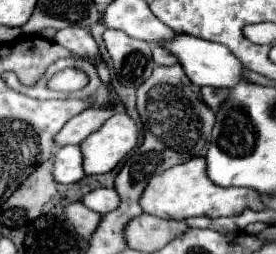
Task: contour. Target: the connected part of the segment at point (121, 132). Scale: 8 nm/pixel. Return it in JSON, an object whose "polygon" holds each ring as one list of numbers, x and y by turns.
{"polygon":[[114,113,98,131,82,143,84,173,100,175,112,171,138,141,136,123,126,113]]}

